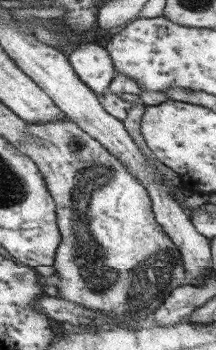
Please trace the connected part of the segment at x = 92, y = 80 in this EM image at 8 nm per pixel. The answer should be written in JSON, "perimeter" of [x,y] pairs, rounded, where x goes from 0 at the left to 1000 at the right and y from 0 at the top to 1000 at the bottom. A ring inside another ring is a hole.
{"perimeter":[[[426,114],[380,120],[315,166],[375,231],[444,269],[486,266],[486,254],[509,246],[505,237],[532,231],[519,163],[505,163],[505,154],[477,134],[431,129]]]}

